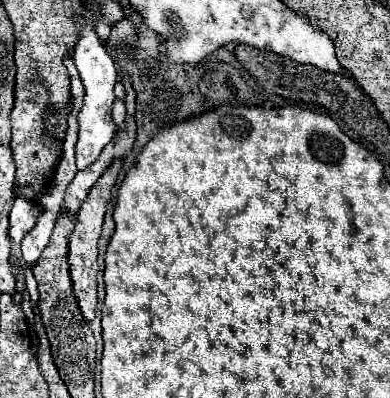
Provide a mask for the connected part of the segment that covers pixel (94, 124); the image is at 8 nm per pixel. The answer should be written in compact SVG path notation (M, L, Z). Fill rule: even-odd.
M82 25L82 37L76 43L74 49L74 63L76 69L80 73L80 79L84 83L84 105L78 113L78 143L76 143L76 165L78 169L86 169L88 165L92 165L100 151L114 139L114 133L118 131L118 127L123 129L126 125L126 107L122 101L118 101L114 97L114 83L116 83L116 65L112 61L112 57L106 53L104 43L98 39L98 35L94 33L94 29L90 29L90 25ZM116 99L116 103L114 103ZM112 103L114 103L114 119L112 119Z

